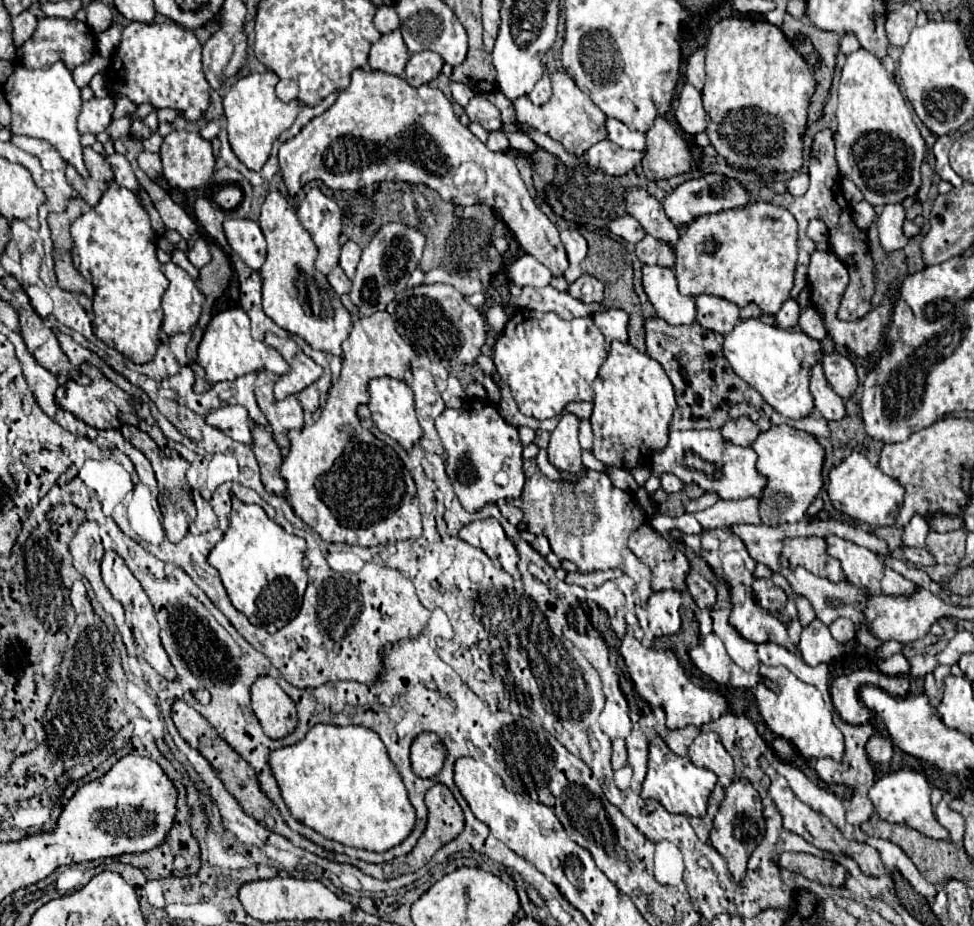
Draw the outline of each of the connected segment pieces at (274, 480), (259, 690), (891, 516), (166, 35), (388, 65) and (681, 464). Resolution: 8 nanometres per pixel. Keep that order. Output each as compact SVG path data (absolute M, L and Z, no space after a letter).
M263 425L253 427L253 451L261 467L261 479L269 493L281 495L285 491L285 479L279 475L279 467L283 463L283 455L273 435L265 431Z
M269 675L255 679L251 687L251 707L263 731L271 739L281 739L297 725L297 711L289 695Z
M853 451L843 463L831 469L827 493L837 511L875 527L891 527L903 503L905 487L901 487L897 479L885 475L879 467L871 465L865 455Z
M131 23L131 25L127 25L123 29L123 37L117 47L117 53L113 55L113 61L107 69L107 83L109 83L109 91L115 99L129 97L137 105L151 103L155 109L173 107L173 109L179 109L191 121L197 121L199 117L203 117L203 113L209 107L209 89L211 87L201 69L201 45L189 29L185 29L177 23L161 23L161 25Z
M399 29L381 35L381 39L371 47L371 53L369 53L371 69L381 69L399 77L405 75L407 59L409 59L409 51L405 47L405 41Z
M717 429L671 431L667 445L651 457L651 473L655 477L673 473L683 483L697 483L703 491L717 493L721 499L745 499L759 497L765 489L765 477L757 473L755 461L757 453L751 447L739 447L723 441Z

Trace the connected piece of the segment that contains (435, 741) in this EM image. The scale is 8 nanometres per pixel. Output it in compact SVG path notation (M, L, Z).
M419 733L411 745L411 769L415 775L435 777L445 761L445 745L433 733Z

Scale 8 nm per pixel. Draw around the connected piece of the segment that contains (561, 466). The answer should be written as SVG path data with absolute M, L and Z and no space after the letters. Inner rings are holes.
M573 413L563 415L555 431L551 433L551 441L547 447L549 461L559 471L579 473L583 469L581 463L581 447L579 447L579 417Z

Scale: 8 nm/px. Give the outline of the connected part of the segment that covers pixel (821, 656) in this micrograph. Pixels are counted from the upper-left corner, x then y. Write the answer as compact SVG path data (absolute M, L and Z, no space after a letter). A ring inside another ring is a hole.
M813 619L801 633L799 651L807 665L819 665L837 659L843 653L843 645L831 637L827 625Z

